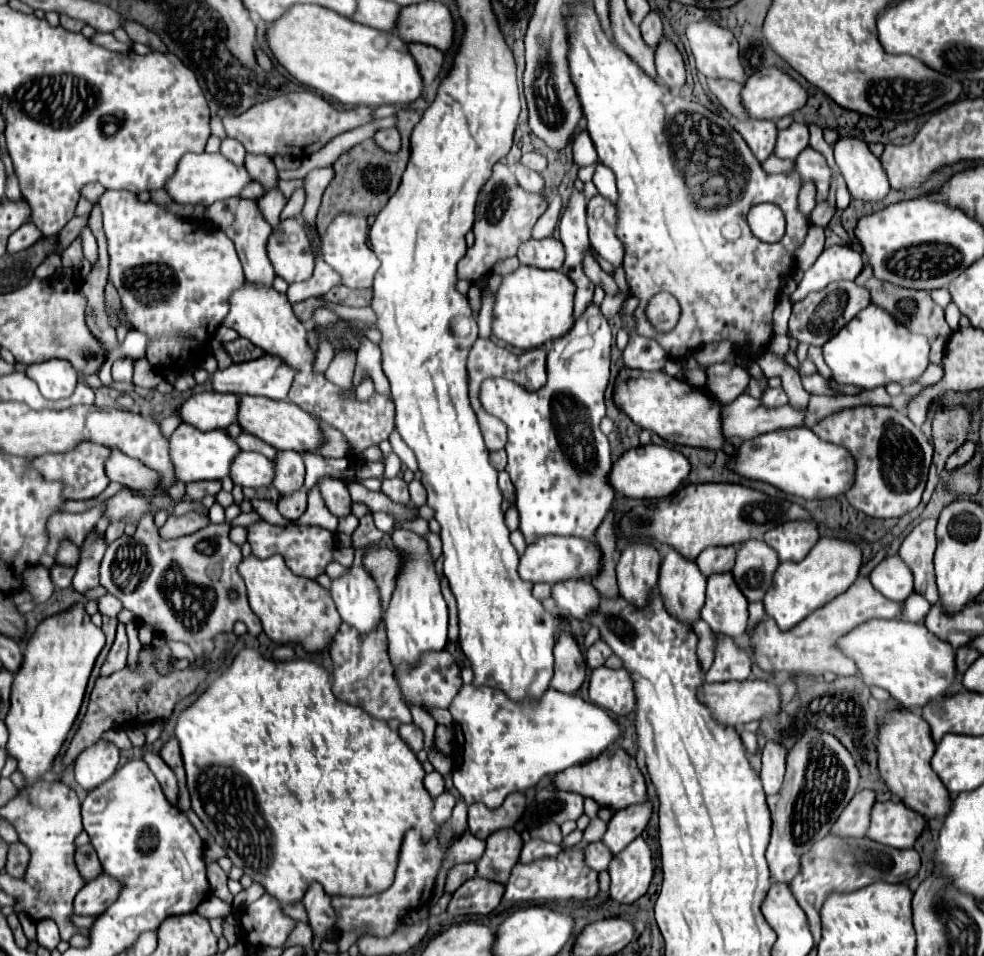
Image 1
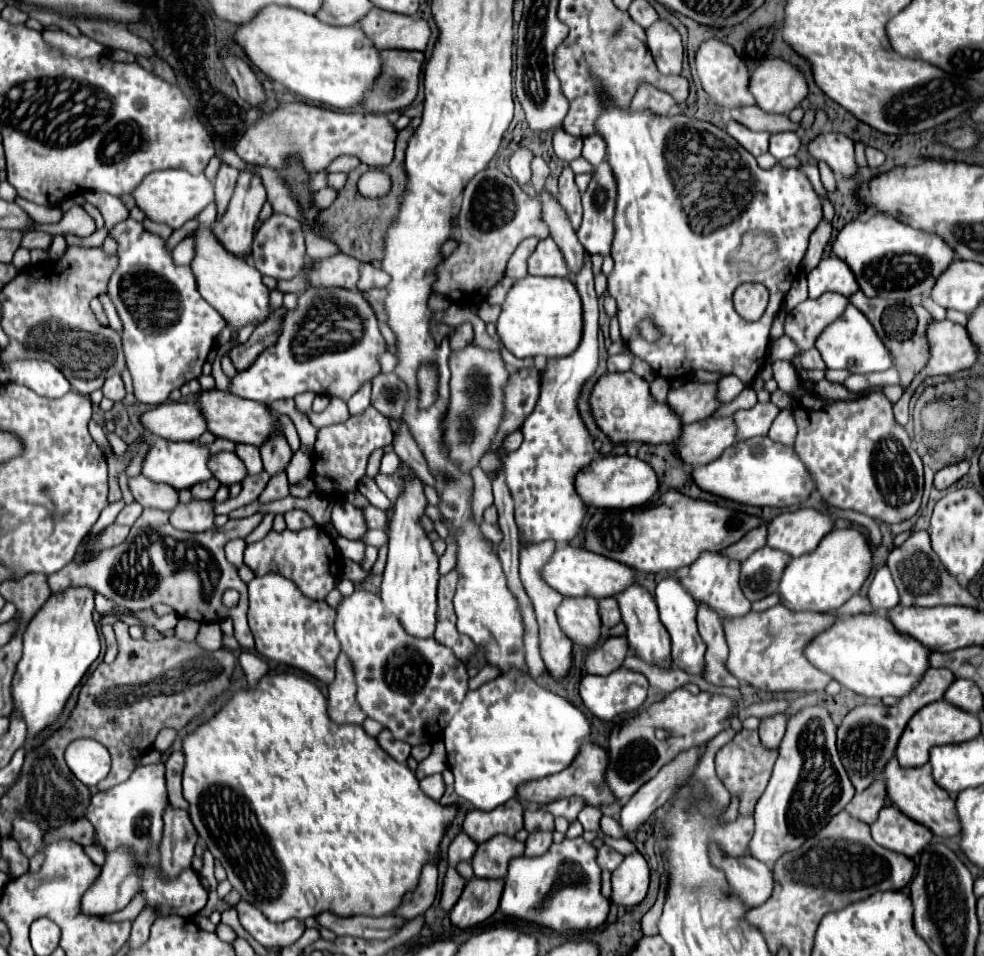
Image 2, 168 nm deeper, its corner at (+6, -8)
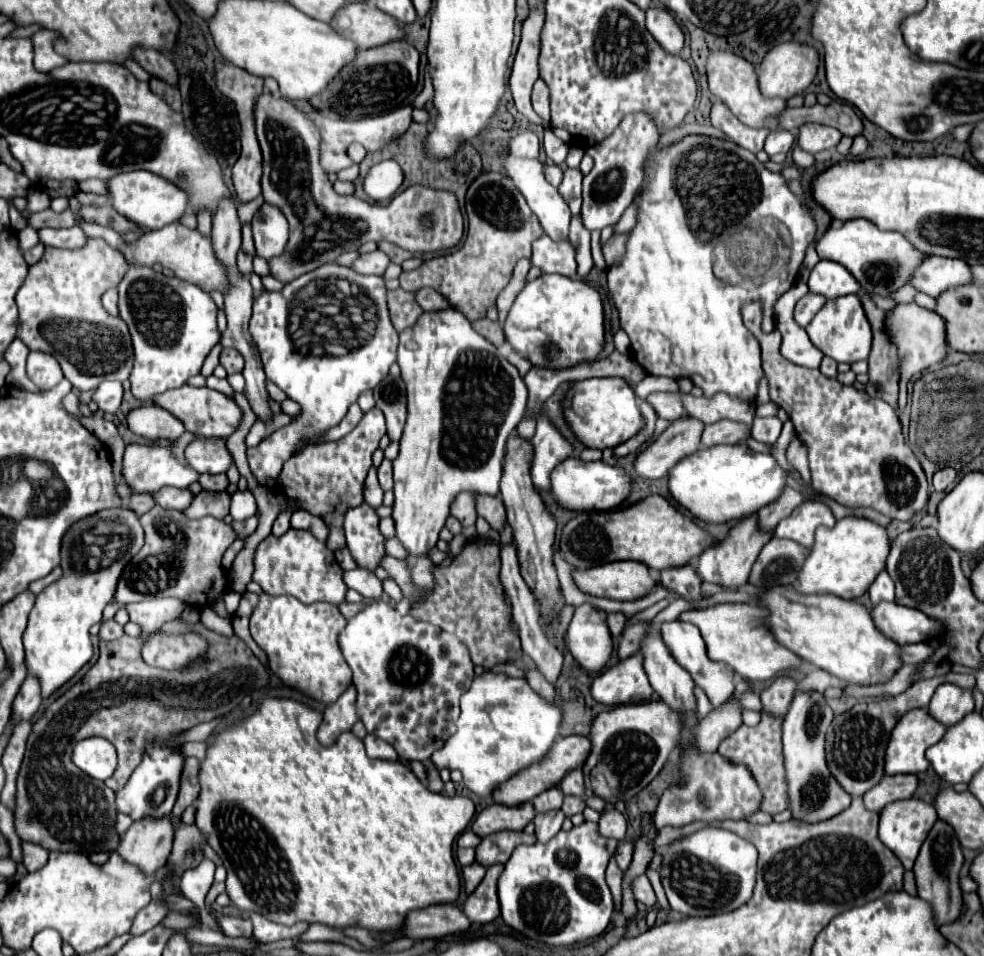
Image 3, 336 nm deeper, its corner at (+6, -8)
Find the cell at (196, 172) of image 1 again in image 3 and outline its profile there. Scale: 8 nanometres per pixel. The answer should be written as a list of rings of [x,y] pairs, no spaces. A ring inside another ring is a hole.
[[[148,170],[118,174],[116,178],[108,180],[108,190],[114,198],[114,210],[118,214],[124,214],[128,220],[142,224],[150,230],[158,230],[158,228],[164,228],[166,224],[180,220],[186,214],[188,200],[190,200],[188,194],[180,186]]]

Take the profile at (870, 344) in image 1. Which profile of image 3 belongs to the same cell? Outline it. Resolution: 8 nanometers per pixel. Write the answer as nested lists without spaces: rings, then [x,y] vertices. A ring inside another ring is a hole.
[[[856,294],[828,300],[824,310],[820,310],[820,314],[816,314],[816,318],[812,318],[806,332],[812,340],[812,344],[824,356],[834,358],[836,362],[852,364],[852,362],[858,362],[858,360],[868,360],[870,346],[872,346],[872,332],[870,332],[870,324],[866,320],[866,314],[864,314]]]

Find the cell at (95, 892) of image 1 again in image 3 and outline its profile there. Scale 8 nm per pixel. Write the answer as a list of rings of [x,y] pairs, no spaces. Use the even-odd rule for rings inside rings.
[[[168,818],[160,822],[134,822],[116,846],[116,854],[124,862],[138,866],[146,876],[154,876],[158,868],[166,866],[172,850],[174,830]]]

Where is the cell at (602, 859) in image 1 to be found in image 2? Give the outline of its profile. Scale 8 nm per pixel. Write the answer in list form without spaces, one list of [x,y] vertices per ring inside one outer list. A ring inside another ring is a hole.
[[[602,846],[598,848],[598,864],[602,870],[616,870],[620,866],[620,862],[624,860],[624,854],[614,852],[610,846]]]

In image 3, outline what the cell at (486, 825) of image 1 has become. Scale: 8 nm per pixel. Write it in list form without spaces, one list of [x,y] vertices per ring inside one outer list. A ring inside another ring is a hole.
[[[494,802],[472,820],[472,832],[484,838],[500,830],[522,830],[534,816],[536,810],[530,802],[520,806],[504,806]]]

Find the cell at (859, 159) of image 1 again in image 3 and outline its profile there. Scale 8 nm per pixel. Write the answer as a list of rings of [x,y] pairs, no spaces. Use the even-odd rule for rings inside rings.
[[[812,124],[802,126],[798,134],[798,146],[808,154],[818,154],[822,150],[834,150],[842,140],[842,134],[834,128]]]

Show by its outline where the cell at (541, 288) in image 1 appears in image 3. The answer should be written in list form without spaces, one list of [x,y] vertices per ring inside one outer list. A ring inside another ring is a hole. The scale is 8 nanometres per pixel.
[[[542,274],[528,282],[516,296],[504,322],[504,336],[512,348],[534,366],[572,366],[590,360],[604,344],[600,294],[588,282],[558,274]]]

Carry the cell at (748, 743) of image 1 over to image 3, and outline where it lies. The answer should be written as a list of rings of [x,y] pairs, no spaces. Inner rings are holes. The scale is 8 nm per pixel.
[[[672,620],[672,622],[664,622],[660,626],[662,630],[662,638],[664,642],[670,646],[672,650],[672,656],[674,660],[684,668],[688,670],[688,674],[692,676],[692,680],[696,682],[696,686],[700,686],[710,704],[714,708],[720,708],[732,694],[734,694],[734,670],[728,670],[728,666],[720,664],[720,662],[712,662],[708,656],[706,656],[706,644],[702,640],[702,634],[696,626],[692,624],[686,624],[686,622],[680,622],[680,620]]]

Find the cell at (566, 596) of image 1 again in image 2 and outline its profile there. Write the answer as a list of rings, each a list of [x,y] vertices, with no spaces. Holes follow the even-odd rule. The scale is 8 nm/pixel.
[[[564,598],[558,608],[562,632],[578,646],[592,648],[600,640],[600,616],[596,598]]]

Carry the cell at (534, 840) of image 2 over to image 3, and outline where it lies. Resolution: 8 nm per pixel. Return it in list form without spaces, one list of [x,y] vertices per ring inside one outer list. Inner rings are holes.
[[[552,810],[548,814],[536,814],[534,818],[534,826],[536,826],[536,838],[538,842],[548,842],[550,838],[554,838],[560,832],[564,814],[562,810]]]

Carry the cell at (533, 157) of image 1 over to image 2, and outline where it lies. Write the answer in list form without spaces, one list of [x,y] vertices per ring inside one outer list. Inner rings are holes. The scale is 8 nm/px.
[[[534,158],[532,160],[532,174],[534,174],[534,178],[542,178],[542,180],[546,180],[548,176],[550,176],[550,168],[548,168],[548,164],[542,160],[542,158]]]

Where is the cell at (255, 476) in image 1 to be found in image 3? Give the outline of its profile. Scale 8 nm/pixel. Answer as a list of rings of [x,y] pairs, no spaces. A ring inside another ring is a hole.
[[[198,438],[190,442],[186,446],[186,460],[200,474],[224,474],[232,464],[226,440],[220,438]]]

